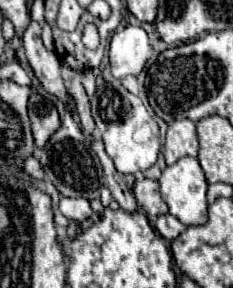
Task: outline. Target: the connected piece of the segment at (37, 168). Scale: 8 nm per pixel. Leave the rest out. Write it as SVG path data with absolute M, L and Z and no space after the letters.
M27 158L25 160L25 164L23 164L23 170L25 170L25 174L27 176L31 176L31 178L37 178L37 180L43 180L43 168L41 168L41 164L39 164L39 160L37 158Z

